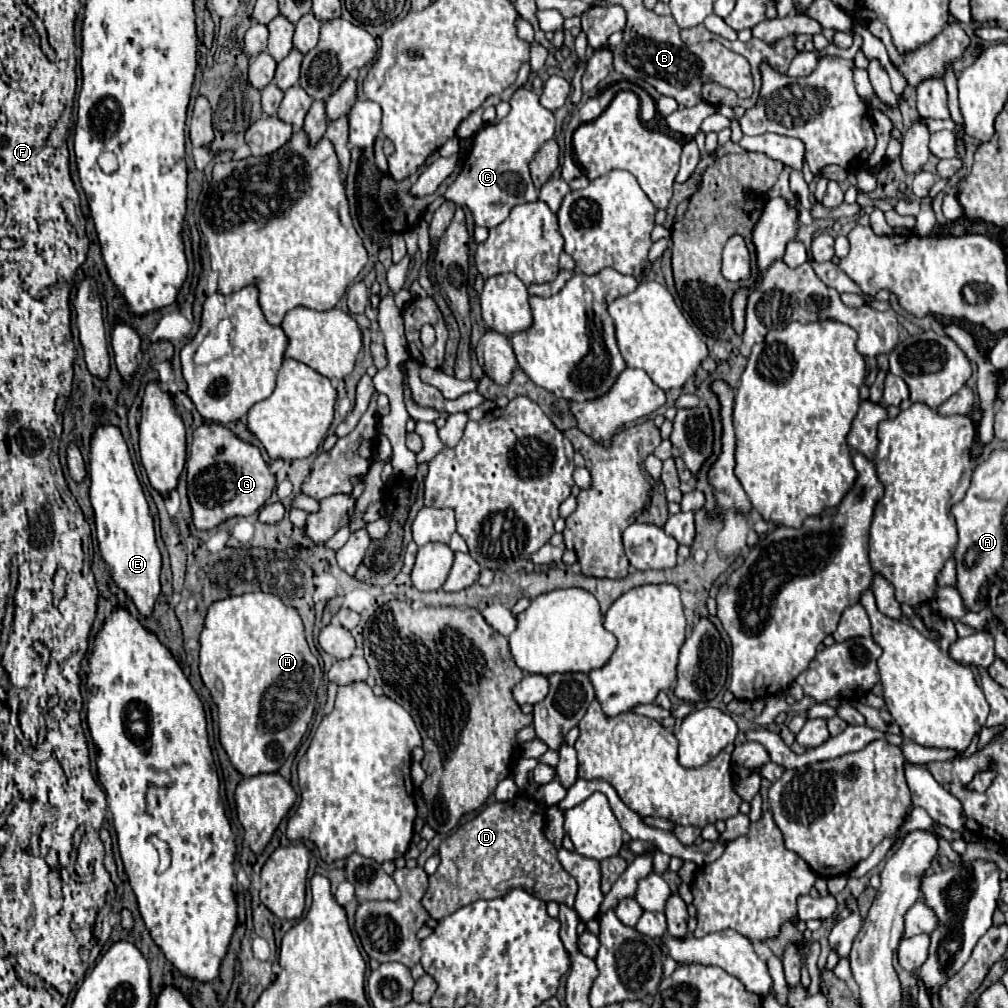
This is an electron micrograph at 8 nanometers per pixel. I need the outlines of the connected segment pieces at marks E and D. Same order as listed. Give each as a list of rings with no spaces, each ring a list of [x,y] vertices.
[[[98,426],[90,446],[90,500],[96,514],[100,554],[108,564],[112,582],[134,602],[142,616],[150,616],[160,596],[160,550],[156,546],[154,522],[142,486],[116,426]]]
[[[520,796],[520,804],[518,800],[514,800],[514,802],[494,802],[486,806],[474,820],[466,822],[460,830],[448,836],[440,844],[438,854],[442,862],[436,874],[430,876],[430,888],[424,896],[424,908],[430,912],[430,916],[434,920],[442,920],[466,904],[472,904],[476,900],[492,900],[492,898],[504,896],[506,892],[514,888],[526,888],[526,892],[530,892],[532,896],[538,896],[544,902],[554,900],[558,904],[564,902],[572,906],[576,898],[576,890],[578,890],[576,878],[570,876],[558,862],[556,848],[544,834],[544,820],[546,820],[546,808],[530,798]]]

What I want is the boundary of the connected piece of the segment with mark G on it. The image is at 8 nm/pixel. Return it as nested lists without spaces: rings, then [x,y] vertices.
[[[202,424],[194,430],[188,458],[188,498],[194,512],[194,524],[210,530],[232,516],[250,516],[270,498],[276,476],[268,470],[258,446],[240,440],[222,424]]]

